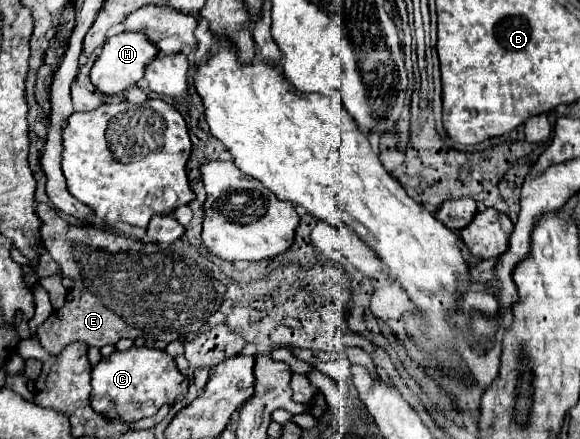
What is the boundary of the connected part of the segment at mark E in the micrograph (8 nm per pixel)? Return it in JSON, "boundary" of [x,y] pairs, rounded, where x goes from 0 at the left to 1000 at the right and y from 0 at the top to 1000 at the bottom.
{"boundary":[[[66,460],[62,487],[76,506],[72,547],[79,556],[79,569],[103,606],[110,633],[121,633],[128,642],[128,651],[121,656],[121,683],[93,715],[97,729],[83,729],[86,743],[66,743],[62,752],[69,788],[90,811],[100,811],[124,779],[145,779],[152,793],[176,793],[183,784],[203,779],[207,770],[245,765],[266,765],[269,774],[300,779],[310,765],[345,756],[359,720],[366,720],[383,692],[383,670],[390,665],[383,642],[376,642],[359,615],[352,615],[328,588],[317,588],[297,569],[279,569],[272,556],[262,551],[231,551],[172,519],[117,510],[100,492],[93,474],[76,460]]]}

